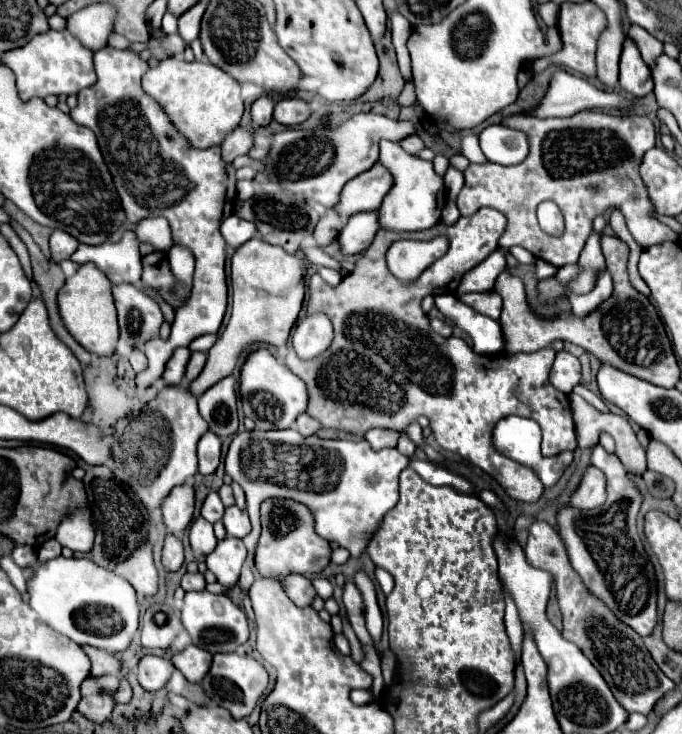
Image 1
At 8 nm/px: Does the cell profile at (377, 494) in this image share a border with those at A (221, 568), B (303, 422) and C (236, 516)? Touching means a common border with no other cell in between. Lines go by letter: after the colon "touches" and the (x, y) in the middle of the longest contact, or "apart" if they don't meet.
A: touches (246, 550)
B: touches (301, 434)
C: touches (250, 522)

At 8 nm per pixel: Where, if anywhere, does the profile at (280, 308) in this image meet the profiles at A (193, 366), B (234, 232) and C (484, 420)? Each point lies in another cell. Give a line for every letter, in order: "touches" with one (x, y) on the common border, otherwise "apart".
A: touches (201, 370)
B: touches (245, 242)
C: touches (305, 292)

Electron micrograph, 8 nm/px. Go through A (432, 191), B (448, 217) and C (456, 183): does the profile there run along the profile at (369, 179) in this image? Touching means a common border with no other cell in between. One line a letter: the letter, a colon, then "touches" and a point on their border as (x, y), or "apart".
A: touches (391, 182)
B: apart
C: apart

